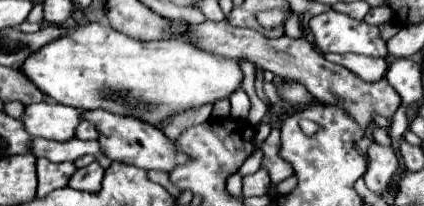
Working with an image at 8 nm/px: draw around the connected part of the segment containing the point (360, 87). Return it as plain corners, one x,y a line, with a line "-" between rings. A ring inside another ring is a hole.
207,20
203,24
189,26
189,38
191,38
191,42
199,44
203,50
213,52
217,56
225,56
225,58
231,58
237,62
249,60
251,64
255,64
261,70
271,70
277,76
299,80
313,94
315,100
319,100
323,104
331,104
331,106
341,106
363,130
367,130
369,118
373,114
384,114
386,118
391,118
397,112
397,108
401,106
401,96
385,78
381,78
379,82
373,82
373,84
363,82
347,68
327,62
325,56
311,42
307,42
303,38
297,38
297,40
289,38
289,36
267,38
261,32
255,32
249,28
235,28
227,20
221,20
221,22

